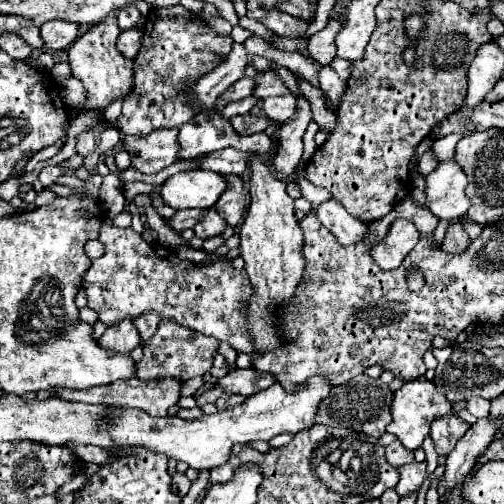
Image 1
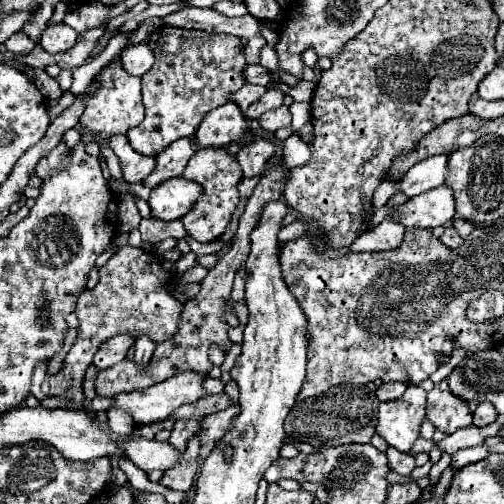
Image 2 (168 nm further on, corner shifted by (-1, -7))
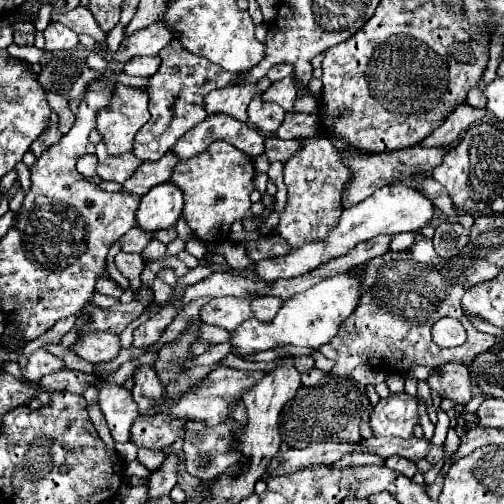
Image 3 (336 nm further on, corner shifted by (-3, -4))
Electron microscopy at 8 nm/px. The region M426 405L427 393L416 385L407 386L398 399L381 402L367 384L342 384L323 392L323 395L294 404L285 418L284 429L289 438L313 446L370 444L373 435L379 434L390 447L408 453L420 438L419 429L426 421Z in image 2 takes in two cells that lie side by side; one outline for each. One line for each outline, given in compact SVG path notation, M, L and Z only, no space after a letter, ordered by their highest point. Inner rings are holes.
M367 384L335 386L323 392L323 395L294 404L284 421L285 434L293 440L297 439L313 446L370 444L373 435L376 435L376 415L381 403L376 397L376 392L371 391Z
M416 385L407 386L403 396L392 401L382 402L378 407L376 434L398 451L408 453L420 438L421 424L426 421L427 393Z

